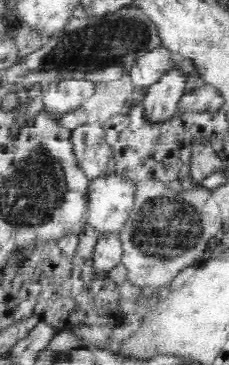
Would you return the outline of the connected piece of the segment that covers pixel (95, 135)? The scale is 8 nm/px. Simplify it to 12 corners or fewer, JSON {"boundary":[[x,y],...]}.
{"boundary":[[98,124],[69,139],[89,181],[115,172],[116,159]]}

